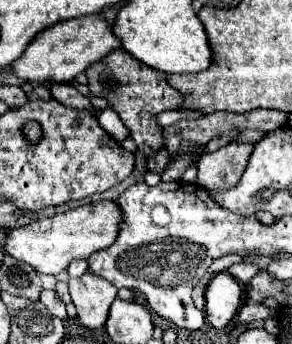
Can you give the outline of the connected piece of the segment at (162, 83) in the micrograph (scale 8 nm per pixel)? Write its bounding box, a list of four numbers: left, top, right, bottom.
[86,48,182,156]

